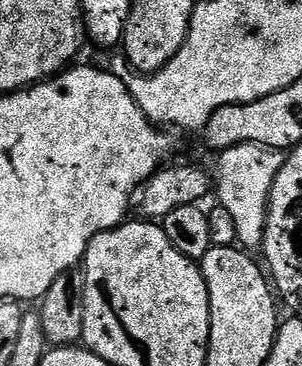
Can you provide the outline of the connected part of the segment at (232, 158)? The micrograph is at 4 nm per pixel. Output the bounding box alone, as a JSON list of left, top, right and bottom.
[213,142,284,248]

